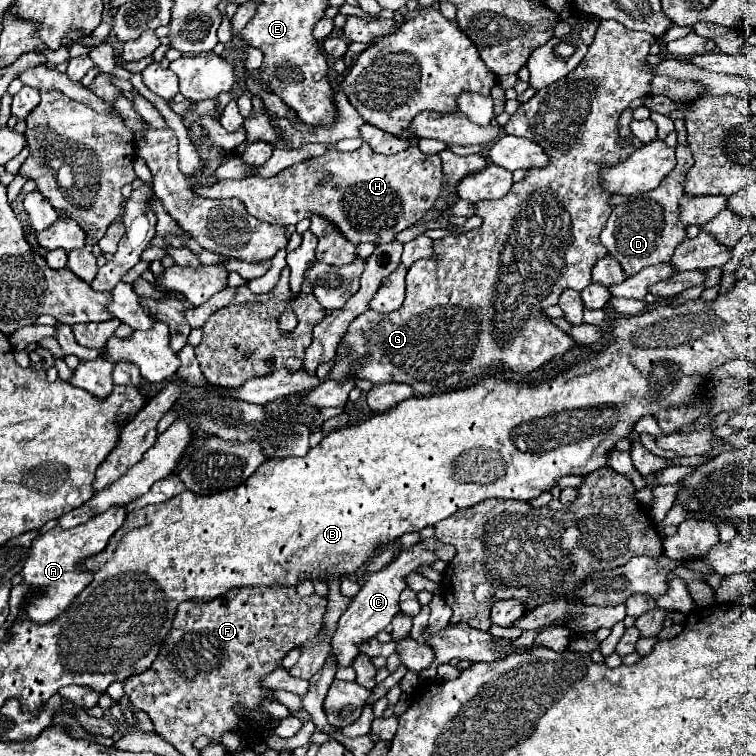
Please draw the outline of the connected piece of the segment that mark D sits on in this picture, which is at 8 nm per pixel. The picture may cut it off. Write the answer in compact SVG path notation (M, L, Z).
M677 146L675 150L677 150L677 166L661 182L661 186L651 190L651 194L635 194L625 204L615 206L601 232L603 246L609 250L611 256L619 260L627 276L633 276L647 266L669 262L673 250L687 236L687 226L679 220L679 212L681 212L679 202L685 196L683 188L687 182L687 172L693 166L693 156L687 146Z

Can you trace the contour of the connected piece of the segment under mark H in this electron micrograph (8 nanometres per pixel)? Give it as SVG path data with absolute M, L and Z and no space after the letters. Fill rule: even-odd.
M409 146L393 156L375 154L371 148L359 148L355 152L327 150L323 156L293 164L273 178L247 176L241 180L219 180L211 186L195 186L193 194L197 198L239 198L251 216L281 226L297 224L311 214L323 214L323 218L335 222L343 236L355 244L385 244L401 230L417 224L445 188L441 158ZM325 170L331 172L331 180L319 186Z

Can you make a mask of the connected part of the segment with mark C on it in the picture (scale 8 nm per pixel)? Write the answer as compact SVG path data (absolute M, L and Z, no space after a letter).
M415 544L411 548L405 548L397 554L397 558L387 564L383 570L369 576L369 580L363 584L363 588L351 598L347 610L337 622L337 630L331 638L331 656L335 658L337 668L347 668L353 664L353 660L359 656L359 646L365 640L371 640L377 636L377 632L385 630L385 626L391 624L391 620L399 614L399 594L405 588L405 576L409 572L417 572L417 566L421 564L433 564L437 556L431 550L425 550L421 544Z

